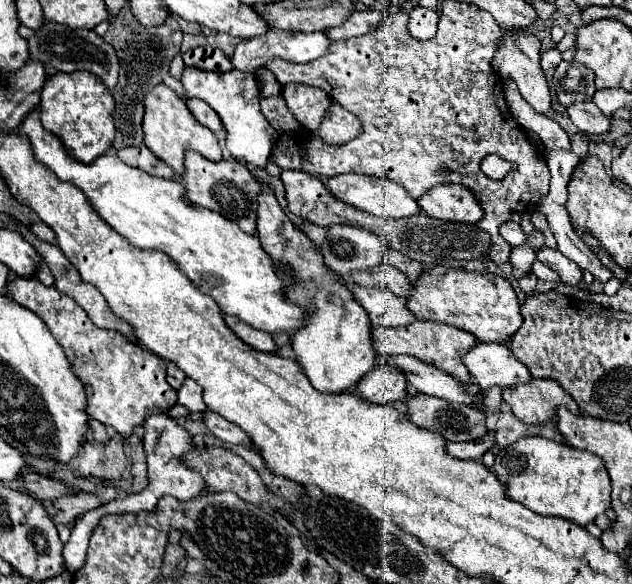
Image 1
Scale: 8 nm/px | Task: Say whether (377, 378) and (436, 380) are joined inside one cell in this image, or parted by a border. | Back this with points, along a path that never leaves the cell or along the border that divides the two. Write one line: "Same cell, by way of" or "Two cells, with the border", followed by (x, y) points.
Two cells, with the border (383, 364), (390, 365), (390, 367), (395, 367), (396, 369), (398, 369), (398, 371), (401, 371), (404, 374), (404, 377), (406, 378), (408, 384)

